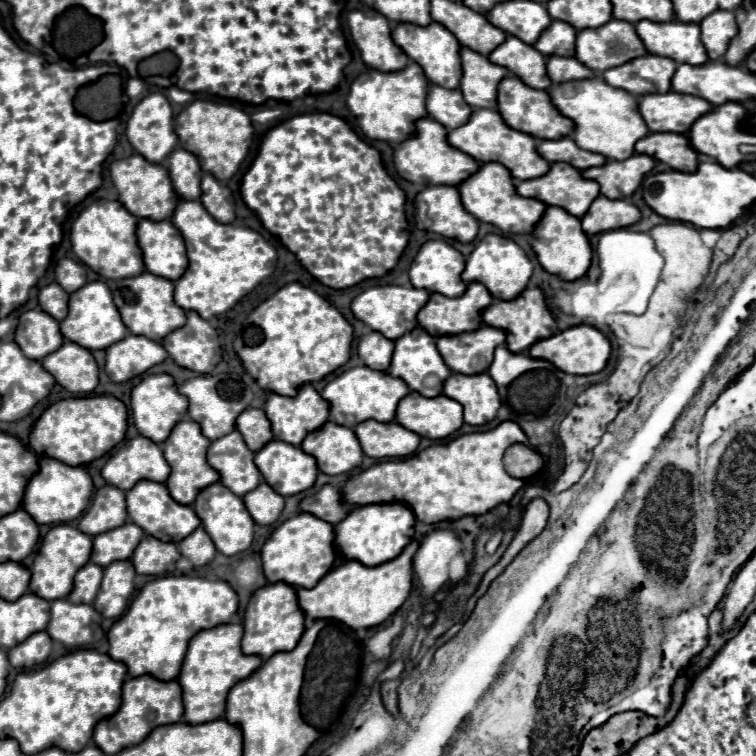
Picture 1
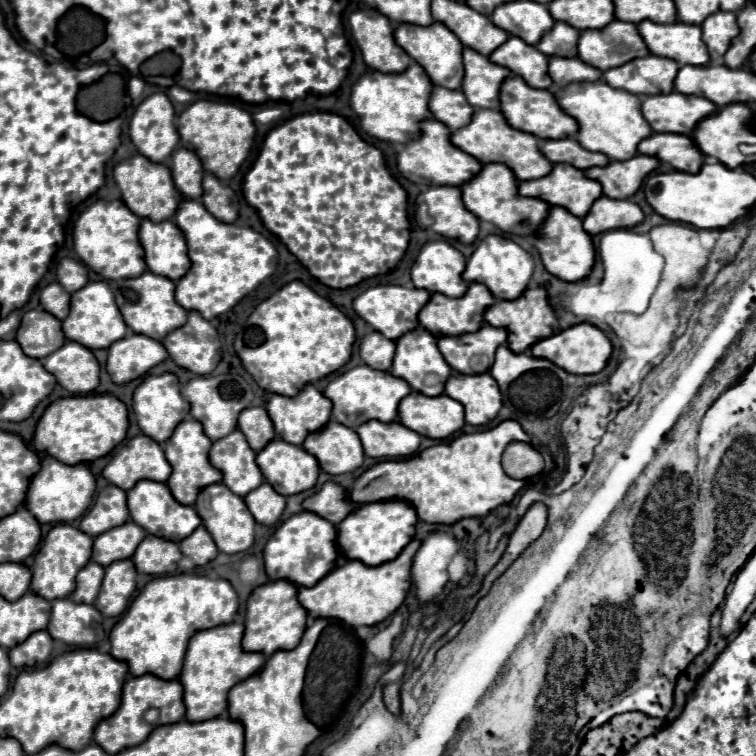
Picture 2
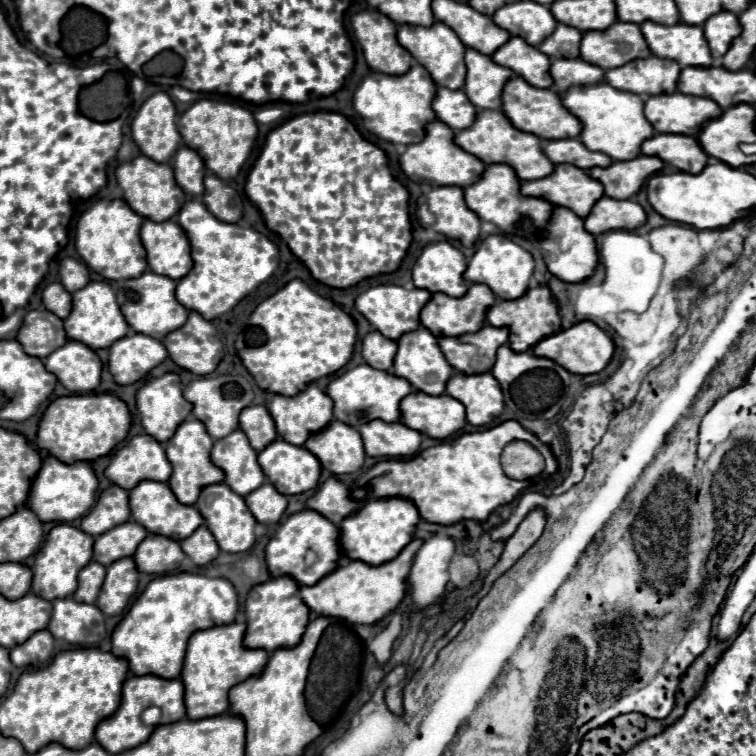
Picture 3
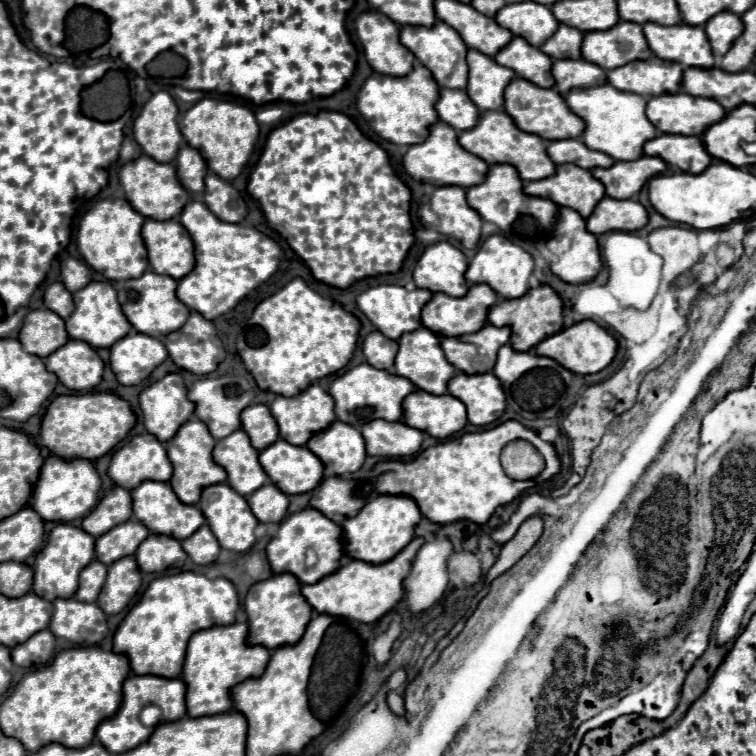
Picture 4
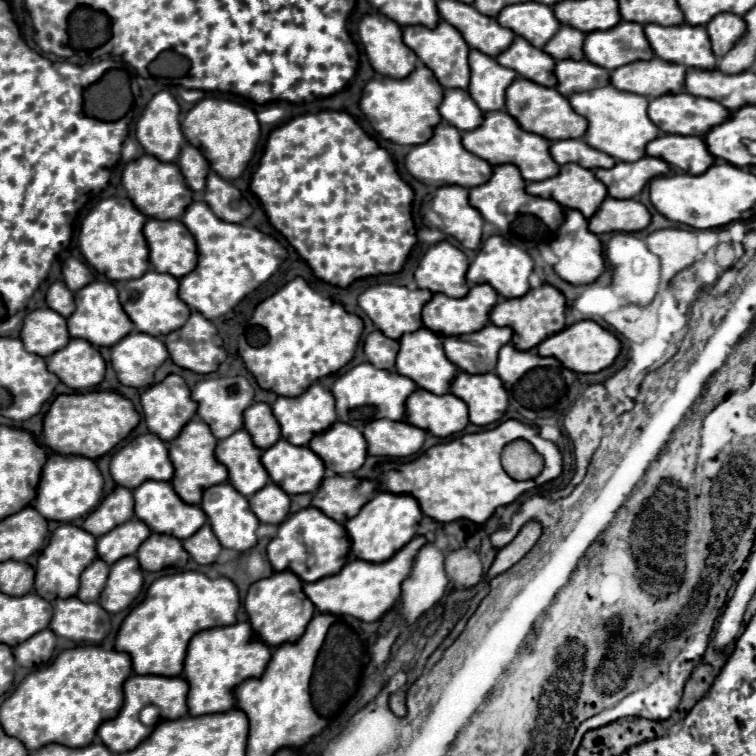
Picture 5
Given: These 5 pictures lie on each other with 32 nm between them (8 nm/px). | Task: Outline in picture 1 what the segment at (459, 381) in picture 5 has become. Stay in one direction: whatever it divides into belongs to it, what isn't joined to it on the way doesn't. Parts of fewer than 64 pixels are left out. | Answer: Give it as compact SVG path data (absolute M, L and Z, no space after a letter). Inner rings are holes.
M452 374L444 384L444 394L464 406L464 422L472 426L492 422L500 408L496 382L488 374Z

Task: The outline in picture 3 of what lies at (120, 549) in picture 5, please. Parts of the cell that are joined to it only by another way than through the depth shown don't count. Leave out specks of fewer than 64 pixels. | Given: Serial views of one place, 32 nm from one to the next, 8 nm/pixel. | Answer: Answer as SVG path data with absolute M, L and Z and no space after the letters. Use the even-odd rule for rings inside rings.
M128 520L128 522L104 532L102 536L96 538L94 560L104 566L110 566L112 562L116 562L120 558L132 556L136 552L138 544L146 536L148 536L148 530L142 524Z

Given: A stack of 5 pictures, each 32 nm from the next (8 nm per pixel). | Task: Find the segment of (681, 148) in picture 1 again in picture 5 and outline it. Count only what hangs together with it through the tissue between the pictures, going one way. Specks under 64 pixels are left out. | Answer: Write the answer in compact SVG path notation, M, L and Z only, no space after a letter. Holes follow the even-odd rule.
M662 134L646 146L646 152L648 156L662 158L670 166L678 166L688 174L704 174L716 160L698 136Z

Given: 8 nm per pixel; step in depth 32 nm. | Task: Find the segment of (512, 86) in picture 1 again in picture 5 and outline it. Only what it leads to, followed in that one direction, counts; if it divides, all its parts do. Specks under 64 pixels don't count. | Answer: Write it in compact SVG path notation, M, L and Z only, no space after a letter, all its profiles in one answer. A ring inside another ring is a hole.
M516 78L508 90L506 90L506 110L510 116L514 116L520 126L528 132L540 134L546 140L568 140L568 138L582 138L586 134L588 122L584 120L584 116L576 114L568 102L568 98L564 98L560 92L556 92L556 88L546 88L540 86L532 80L526 78Z

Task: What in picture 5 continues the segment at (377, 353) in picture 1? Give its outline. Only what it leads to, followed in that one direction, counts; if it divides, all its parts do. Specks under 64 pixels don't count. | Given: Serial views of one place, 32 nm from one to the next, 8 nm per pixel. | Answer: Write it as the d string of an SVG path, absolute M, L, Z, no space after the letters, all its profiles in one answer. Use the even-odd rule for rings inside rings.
M380 330L368 334L368 338L364 342L364 354L366 354L368 362L374 364L376 368L384 368L384 370L394 370L398 348L400 348L400 344L392 338L386 338Z

